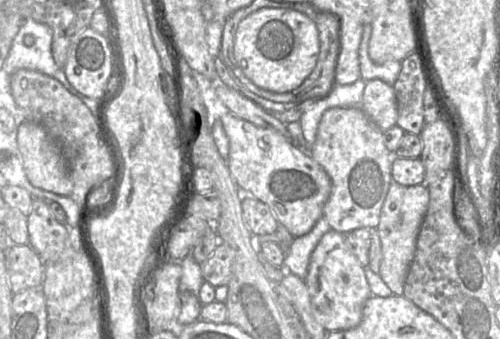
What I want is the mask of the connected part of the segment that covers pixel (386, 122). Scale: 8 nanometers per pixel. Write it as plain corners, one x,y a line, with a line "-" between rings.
380,79
365,82
362,95
362,109
382,131
397,125
397,98
393,85

